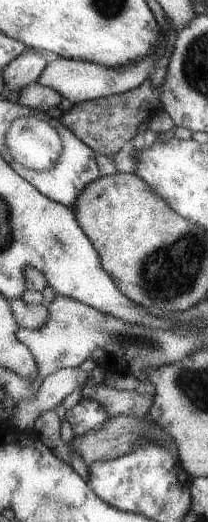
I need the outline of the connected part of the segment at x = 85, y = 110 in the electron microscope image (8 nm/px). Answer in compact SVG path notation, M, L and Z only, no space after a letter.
M146 78L145 82L130 91L72 104L71 109L63 112L59 120L95 152L113 156L116 152L128 148L130 139L154 117L156 112L163 109L160 94L161 87L154 89L150 79Z

